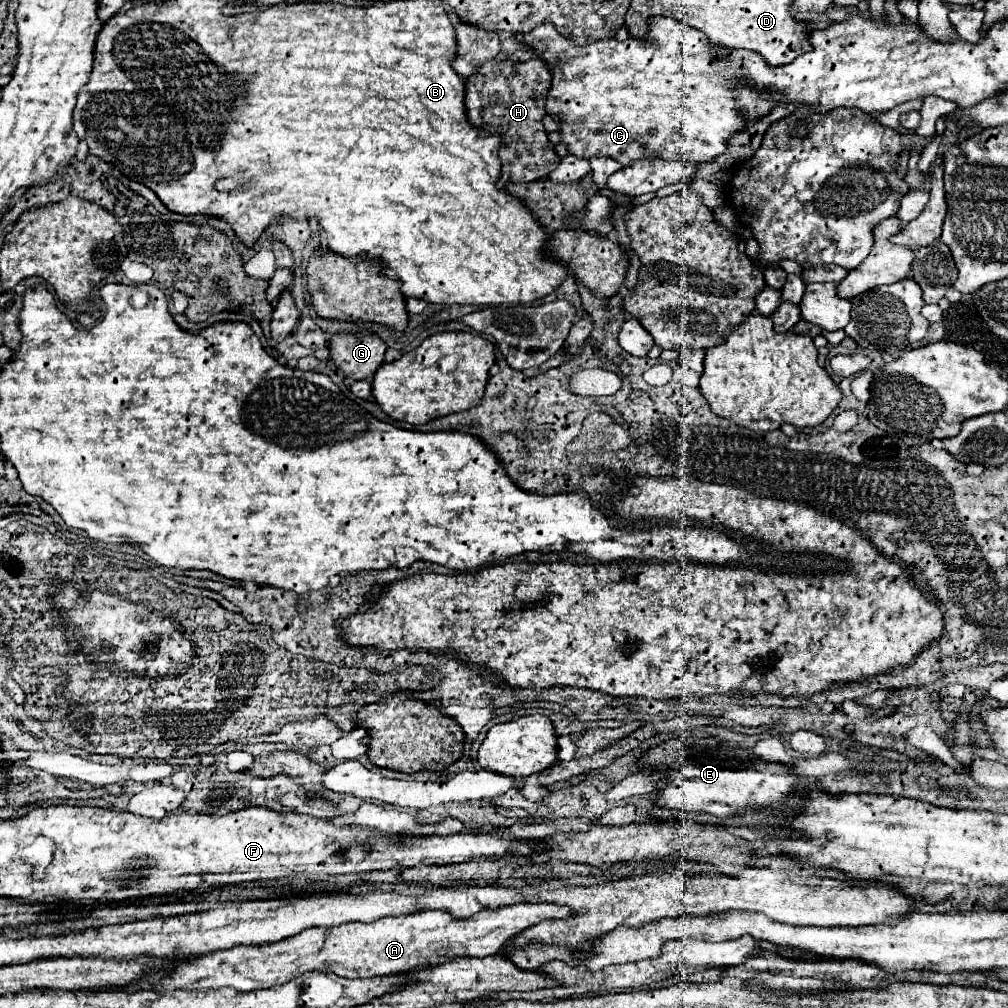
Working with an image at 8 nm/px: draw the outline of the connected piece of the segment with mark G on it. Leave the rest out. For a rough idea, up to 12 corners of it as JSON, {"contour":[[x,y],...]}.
{"contour":[[336,333],[332,363],[350,379],[368,379],[384,361],[376,333]]}

